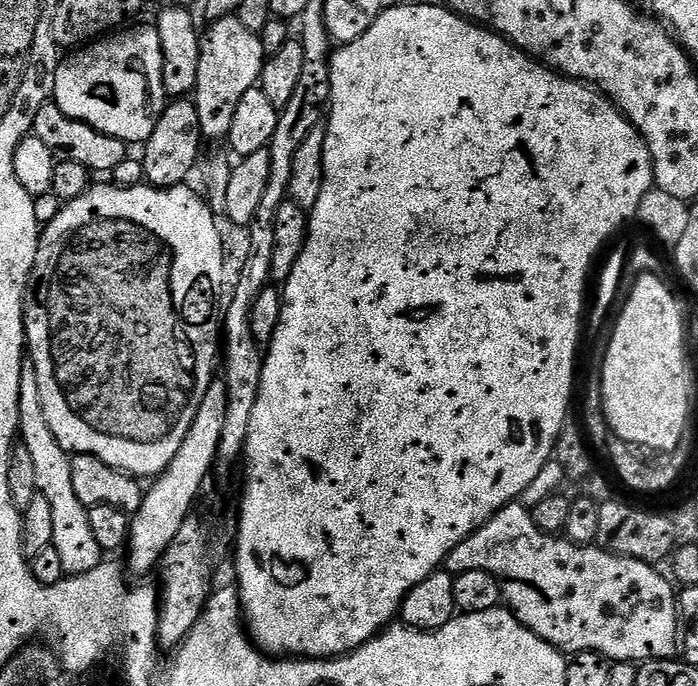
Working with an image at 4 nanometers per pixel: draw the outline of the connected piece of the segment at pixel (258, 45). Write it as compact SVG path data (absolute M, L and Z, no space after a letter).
M235 15L223 16L207 25L200 41L198 58L198 82L194 93L194 103L201 124L201 134L205 141L227 141L230 122L234 122L234 110L246 90L257 87L264 69L266 55L259 35L242 26Z

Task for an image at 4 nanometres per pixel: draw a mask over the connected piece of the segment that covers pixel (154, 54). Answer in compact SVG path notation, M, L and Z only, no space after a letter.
M128 26L109 34L59 61L56 65L54 103L70 118L86 122L99 132L139 145L148 140L166 107L162 86L162 42L154 26Z

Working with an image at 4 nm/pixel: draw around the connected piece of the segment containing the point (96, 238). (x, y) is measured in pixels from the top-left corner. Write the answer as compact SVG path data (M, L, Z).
M93 183L78 198L67 201L63 205L61 212L49 224L43 225L40 234L40 249L36 255L36 265L32 268L32 277L28 279L28 289L24 295L24 334L26 337L26 352L30 357L30 362L36 371L38 378L38 394L42 398L42 414L46 414L46 422L50 430L54 430L54 438L58 438L58 446L62 446L69 454L90 454L94 458L102 458L106 466L114 466L118 470L129 473L137 478L155 478L170 466L170 461L174 459L174 454L178 454L178 446L182 446L182 438L186 438L186 430L190 430L190 422L194 422L194 414L198 414L198 406L214 379L212 367L218 364L218 345L222 340L222 316L216 312L216 299L220 296L220 287L224 284L224 240L220 237L220 228L216 225L217 213L208 206L207 200L199 191L196 192L189 186L179 186L172 188L155 188L147 183L134 185L132 188L120 187L116 183L107 184Z

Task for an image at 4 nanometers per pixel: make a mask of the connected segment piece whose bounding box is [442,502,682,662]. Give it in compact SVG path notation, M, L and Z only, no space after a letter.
M520 502L508 504L478 531L458 542L442 568L453 576L466 574L466 570L486 570L494 574L501 581L502 600L508 611L538 634L538 638L565 654L598 652L612 662L671 660L677 655L678 633L682 628L678 592L673 581L659 572L659 567L616 556L599 546L577 546L567 538L545 534L534 522L531 511Z

